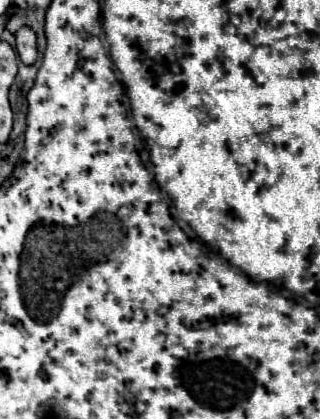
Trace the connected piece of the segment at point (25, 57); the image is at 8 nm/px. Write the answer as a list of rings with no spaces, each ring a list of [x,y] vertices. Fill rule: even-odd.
[[[22,27],[16,33],[16,51],[22,63],[32,65],[36,61],[36,33],[30,27]]]

